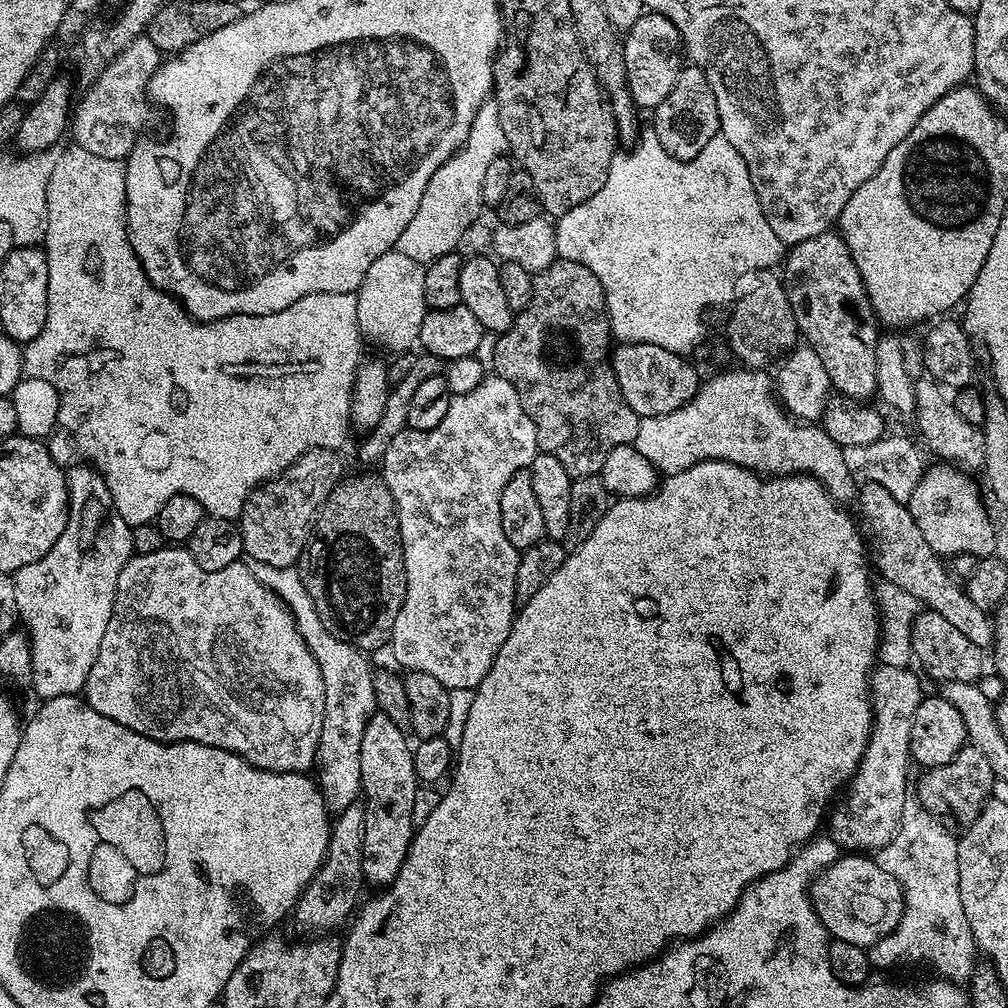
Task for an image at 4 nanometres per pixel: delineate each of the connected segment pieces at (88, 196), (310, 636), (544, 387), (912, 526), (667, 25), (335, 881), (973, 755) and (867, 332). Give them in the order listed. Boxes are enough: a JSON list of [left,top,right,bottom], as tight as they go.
[[23,146,362,526],[250,560,377,810],[492,258,642,478],[858,483,994,649],[622,11,682,110],[294,814,366,935],[915,743,997,830],[782,230,881,401]]

